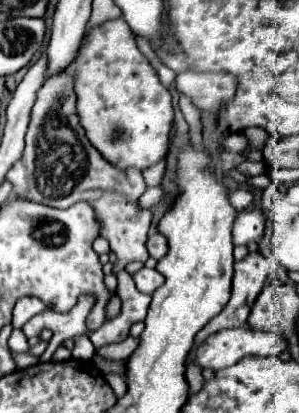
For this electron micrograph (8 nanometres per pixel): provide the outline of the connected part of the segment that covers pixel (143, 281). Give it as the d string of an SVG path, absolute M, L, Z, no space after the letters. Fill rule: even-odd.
M142 268L134 274L134 282L136 282L136 288L144 294L152 294L158 286L164 284L164 276L152 268Z

